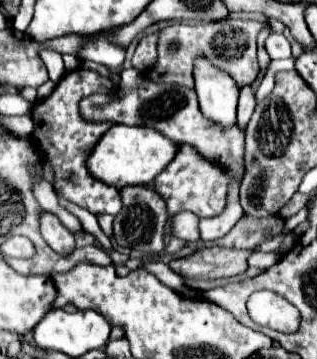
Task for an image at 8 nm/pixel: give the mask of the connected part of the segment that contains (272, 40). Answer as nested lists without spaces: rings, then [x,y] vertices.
[[[276,33],[270,35],[266,39],[264,47],[266,47],[270,59],[286,59],[286,57],[290,57],[290,43],[288,43],[288,39],[284,35],[276,35]]]

